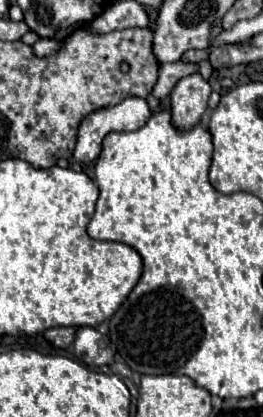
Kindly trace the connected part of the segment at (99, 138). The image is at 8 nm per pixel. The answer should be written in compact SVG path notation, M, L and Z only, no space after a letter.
M130 96L116 106L106 106L88 114L78 128L78 144L74 148L74 158L78 162L90 164L98 158L102 142L110 132L118 130L138 130L150 118L150 108L144 98Z

